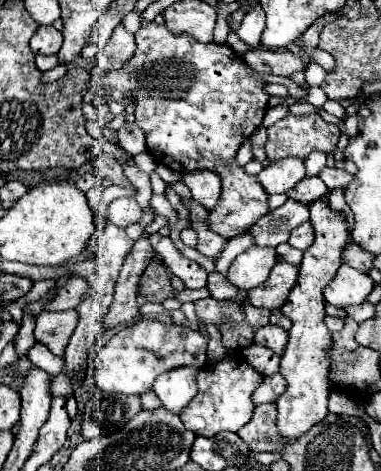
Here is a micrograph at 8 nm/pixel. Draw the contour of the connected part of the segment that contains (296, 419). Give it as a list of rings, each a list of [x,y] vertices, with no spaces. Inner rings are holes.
[[[325,197],[317,199],[309,205],[309,209],[311,209],[311,225],[315,229],[315,241],[305,251],[303,261],[301,261],[301,269],[299,269],[299,279],[297,279],[295,287],[291,289],[285,305],[281,307],[281,313],[285,313],[293,321],[293,327],[289,331],[287,349],[281,355],[281,369],[279,371],[287,379],[287,391],[277,399],[277,409],[279,409],[277,427],[279,427],[281,435],[289,437],[289,439],[295,439],[295,437],[303,435],[305,431],[309,431],[313,425],[317,425],[327,415],[327,399],[329,399],[329,393],[331,393],[331,389],[329,389],[329,345],[333,345],[333,339],[331,339],[331,333],[329,333],[329,329],[323,321],[325,319],[323,289],[335,277],[337,269],[341,267],[341,263],[343,263],[341,253],[343,253],[345,243],[349,241],[349,223],[339,211],[333,211],[329,207],[329,199],[325,199]]]

